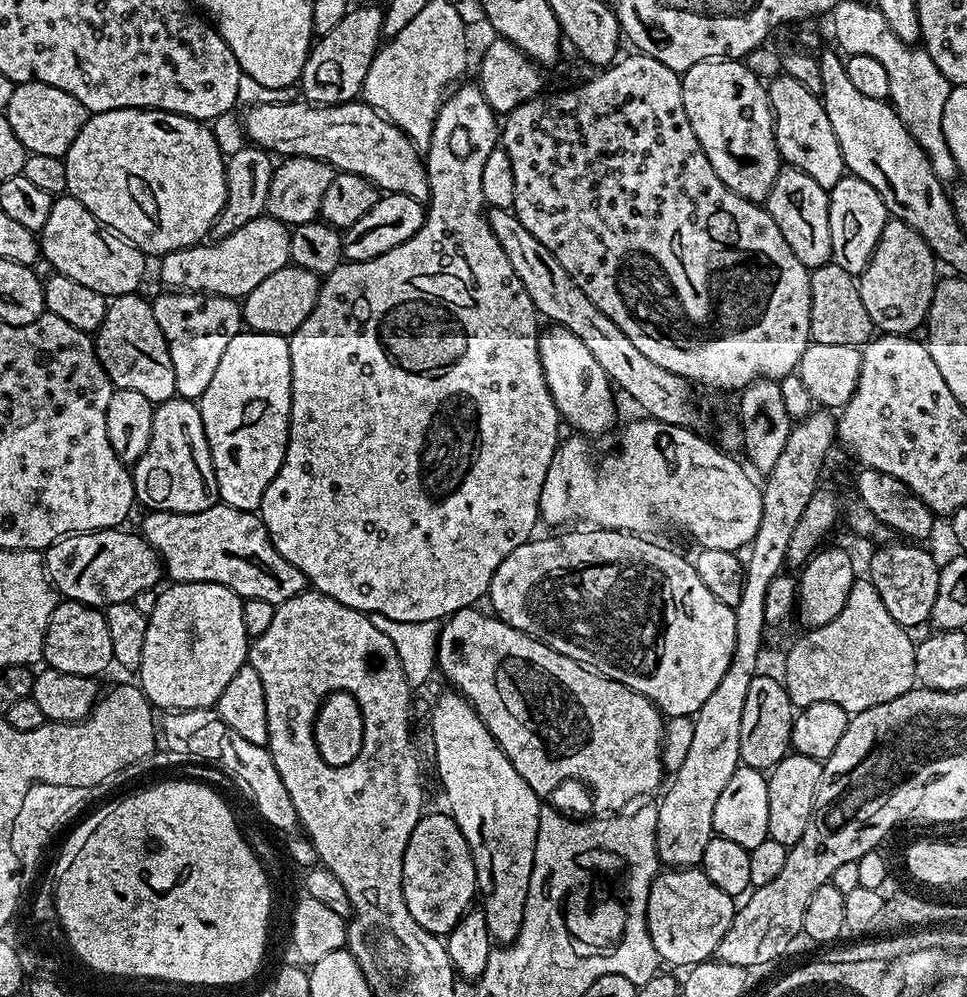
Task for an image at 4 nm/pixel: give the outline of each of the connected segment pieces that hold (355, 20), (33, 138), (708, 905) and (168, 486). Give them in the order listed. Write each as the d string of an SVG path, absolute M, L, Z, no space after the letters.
M368 4L365 8L349 7L347 14L330 30L330 34L319 37L313 43L312 50L308 54L308 60L298 81L299 91L303 99L309 104L351 104L361 95L363 83L366 80L367 71L374 62L376 53L382 47L384 36L384 8Z
M30 82L16 85L14 94L10 94L6 115L10 126L14 126L14 134L18 134L18 142L22 142L29 153L63 157L74 138L78 138L90 113L82 106L82 102L78 102L78 98L66 94L66 90L58 90L42 82Z
M673 868L657 875L648 895L648 933L661 961L691 966L715 957L718 942L726 938L730 922L734 922L737 901L726 890L718 890L704 869Z
M175 395L155 405L150 446L146 446L146 454L136 460L131 474L137 501L153 512L194 514L220 500L216 471L197 401Z

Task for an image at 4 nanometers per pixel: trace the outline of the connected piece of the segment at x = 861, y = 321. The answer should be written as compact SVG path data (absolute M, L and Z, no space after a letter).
M829 262L811 269L810 334L815 343L827 342L829 346L863 346L874 335L874 325L870 314L866 314L866 306L862 306L862 294L857 277L846 274L846 270L842 270L842 266Z

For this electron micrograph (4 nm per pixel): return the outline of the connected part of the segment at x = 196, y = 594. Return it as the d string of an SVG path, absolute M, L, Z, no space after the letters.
M172 582L167 586L165 592L157 595L154 614L147 616L146 642L142 646L142 662L138 669L139 686L156 710L168 708L164 710L185 712L191 708L211 708L218 702L222 690L226 690L230 678L248 664L250 637L246 622L242 622L244 600L226 586L210 582Z

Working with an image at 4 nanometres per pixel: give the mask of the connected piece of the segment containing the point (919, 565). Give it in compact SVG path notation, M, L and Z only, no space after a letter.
M884 542L868 560L867 579L871 580L882 606L890 610L890 618L903 628L915 630L919 624L927 625L937 597L941 565L935 558L916 542Z

